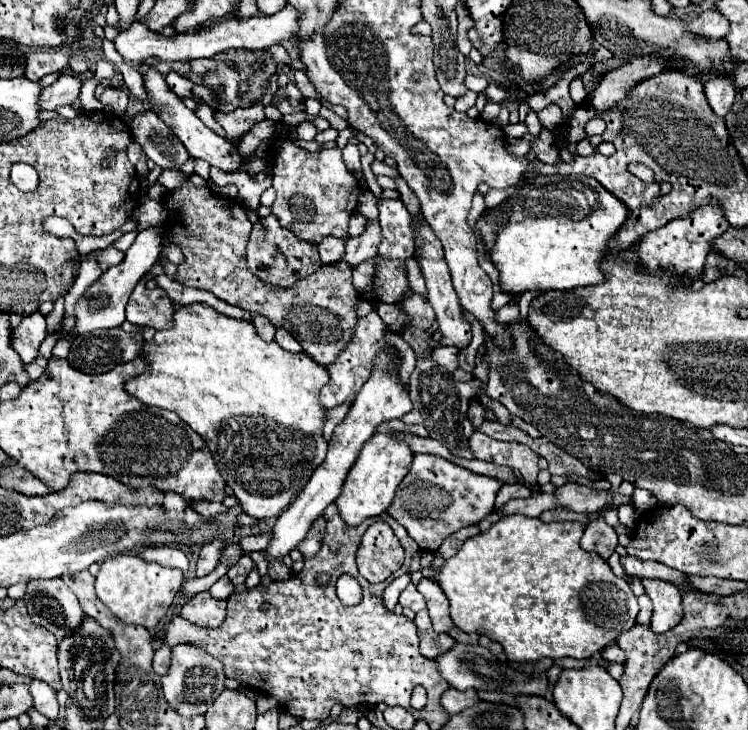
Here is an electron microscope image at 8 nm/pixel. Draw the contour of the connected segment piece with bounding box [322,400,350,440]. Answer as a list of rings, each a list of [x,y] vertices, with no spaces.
[[[346,400],[346,404],[340,404],[338,408],[330,408],[330,410],[328,410],[328,418],[326,418],[326,424],[324,424],[324,430],[322,430],[322,434],[326,436],[326,440],[330,440],[334,426],[344,420],[348,408],[350,408],[350,402]]]

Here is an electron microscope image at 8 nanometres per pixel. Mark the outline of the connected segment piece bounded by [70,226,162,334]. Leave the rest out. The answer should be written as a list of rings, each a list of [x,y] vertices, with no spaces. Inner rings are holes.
[[[148,226],[144,230],[138,232],[134,244],[130,246],[130,250],[126,252],[126,258],[122,260],[122,264],[112,266],[108,272],[104,272],[86,292],[84,296],[78,300],[76,304],[76,316],[78,322],[70,332],[76,334],[86,334],[98,328],[116,328],[122,326],[122,322],[126,320],[126,302],[134,290],[134,286],[140,282],[140,278],[156,264],[158,256],[160,256],[160,228],[156,226]]]

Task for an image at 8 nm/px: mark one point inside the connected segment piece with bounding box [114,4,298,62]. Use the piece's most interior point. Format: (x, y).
(136, 43)

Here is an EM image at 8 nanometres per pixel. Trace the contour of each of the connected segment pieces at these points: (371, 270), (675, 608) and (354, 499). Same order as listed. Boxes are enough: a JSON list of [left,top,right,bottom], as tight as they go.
[[352,256,410,304],[642,578,682,632],[336,432,414,526]]

